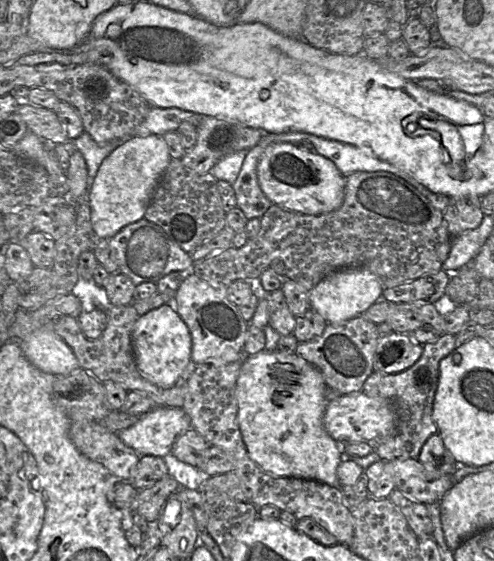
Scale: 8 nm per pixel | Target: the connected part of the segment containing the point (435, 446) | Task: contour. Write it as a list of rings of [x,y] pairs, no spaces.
[[[438,433],[427,439],[417,459],[430,472],[453,475],[456,471],[456,461]]]

